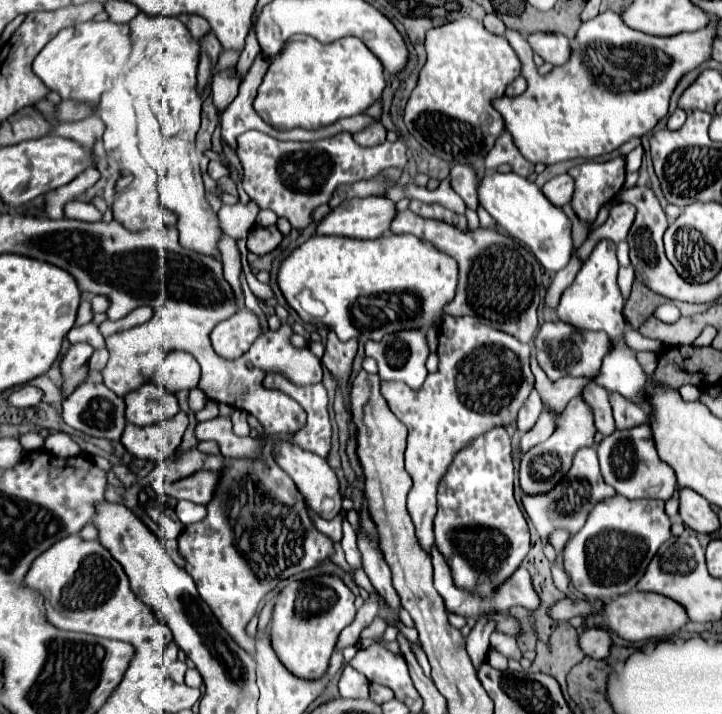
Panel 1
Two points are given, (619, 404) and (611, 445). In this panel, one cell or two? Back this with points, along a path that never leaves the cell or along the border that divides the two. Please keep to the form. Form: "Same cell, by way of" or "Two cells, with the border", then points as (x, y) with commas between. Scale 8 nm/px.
Two cells, with the border (616, 430), (629, 430), (630, 428), (634, 428), (634, 426), (639, 426), (644, 422), (649, 422)

